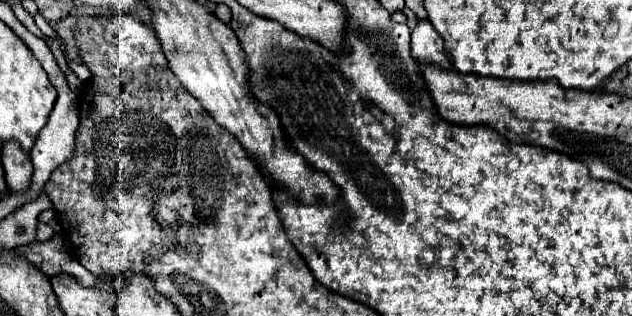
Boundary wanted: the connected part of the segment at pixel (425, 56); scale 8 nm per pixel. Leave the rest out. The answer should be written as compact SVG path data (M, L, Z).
M418 20L416 28L412 30L412 56L420 62L432 62L442 68L452 68L448 56L444 54L440 34L436 34L434 26L426 20Z

